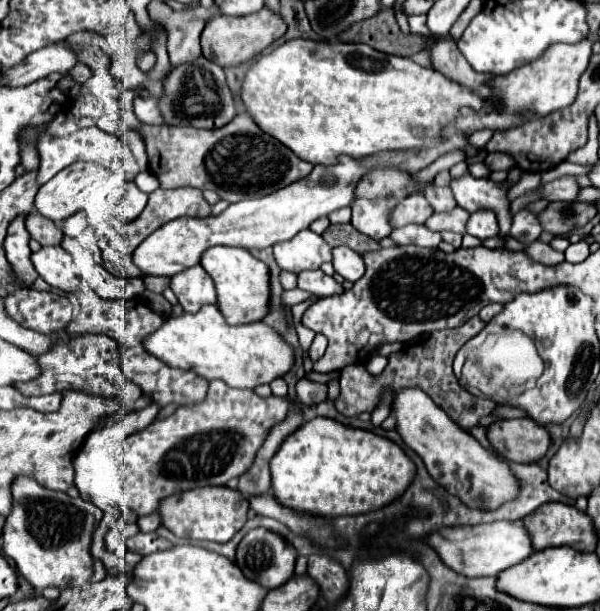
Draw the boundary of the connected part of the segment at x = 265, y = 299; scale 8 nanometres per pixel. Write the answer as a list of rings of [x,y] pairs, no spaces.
[[[211,247],[203,253],[201,265],[215,281],[215,289],[219,297],[217,307],[231,325],[255,323],[265,319],[265,315],[269,313],[271,285],[269,285],[269,267],[263,261],[255,259],[247,249]]]

